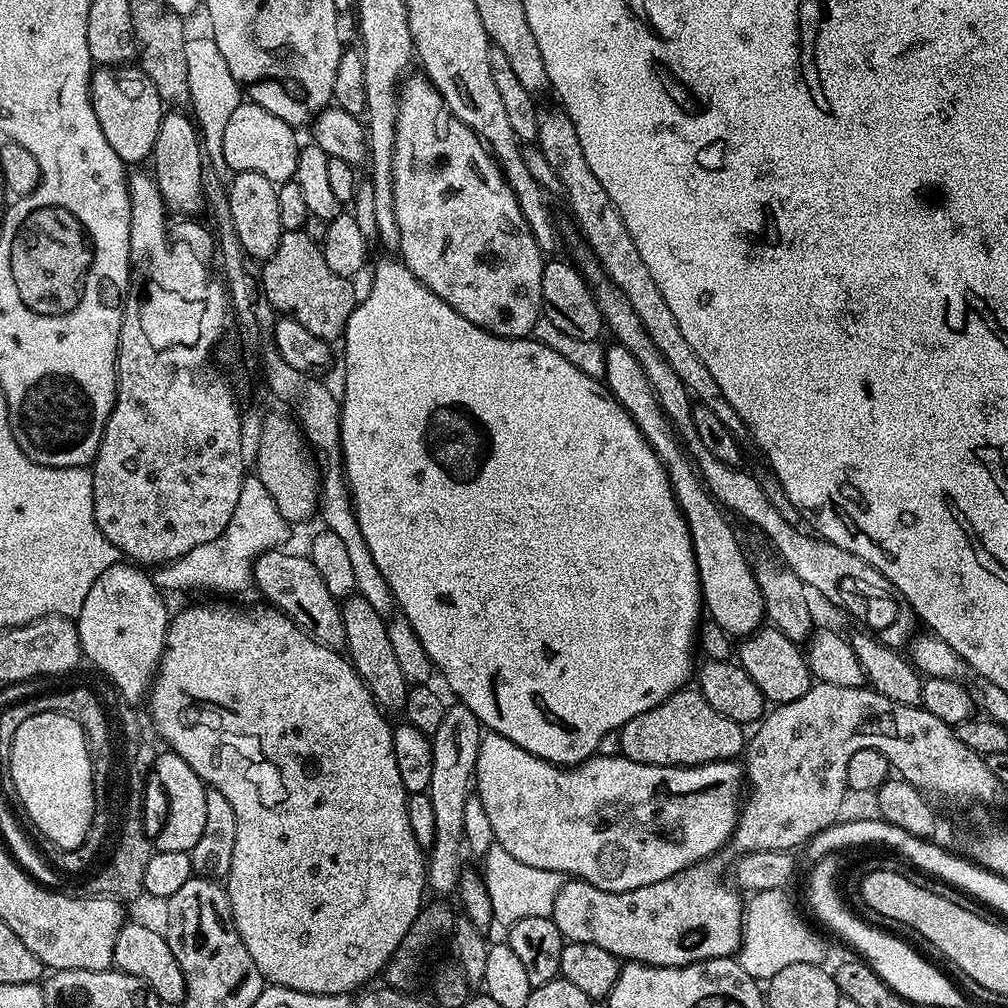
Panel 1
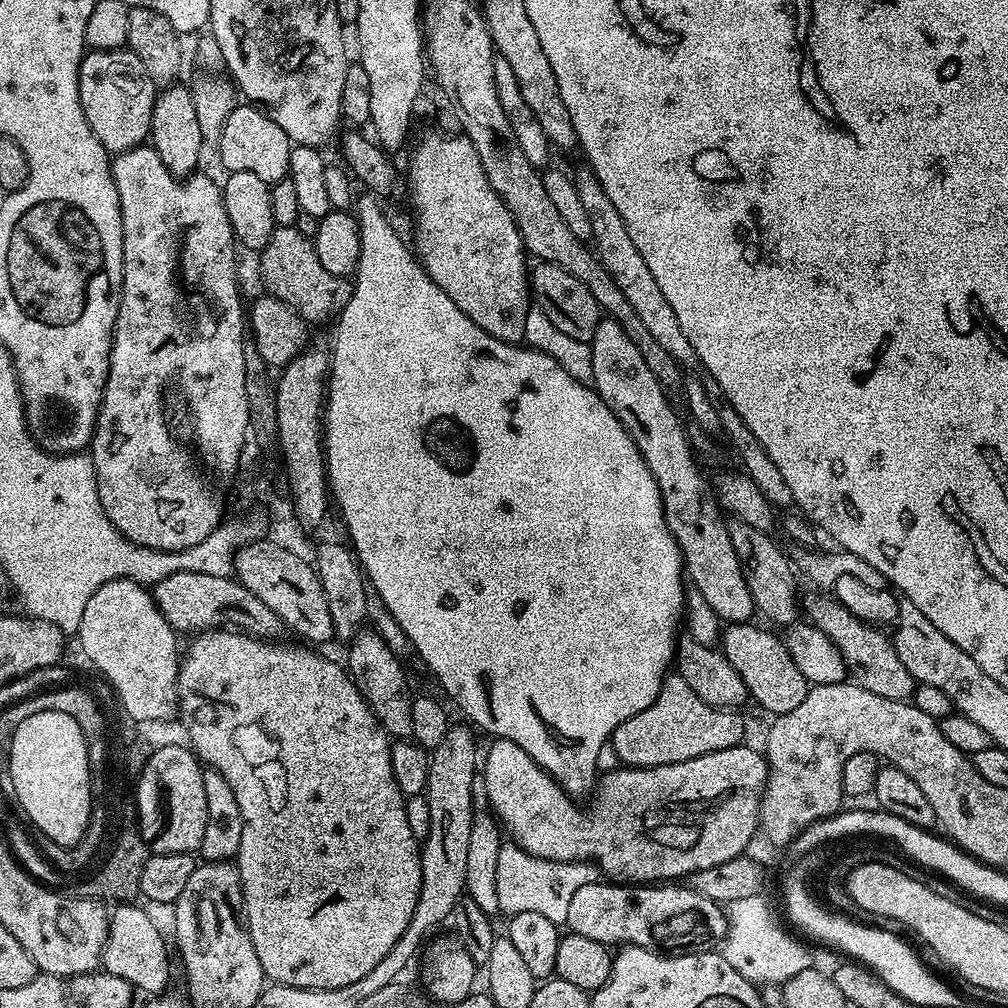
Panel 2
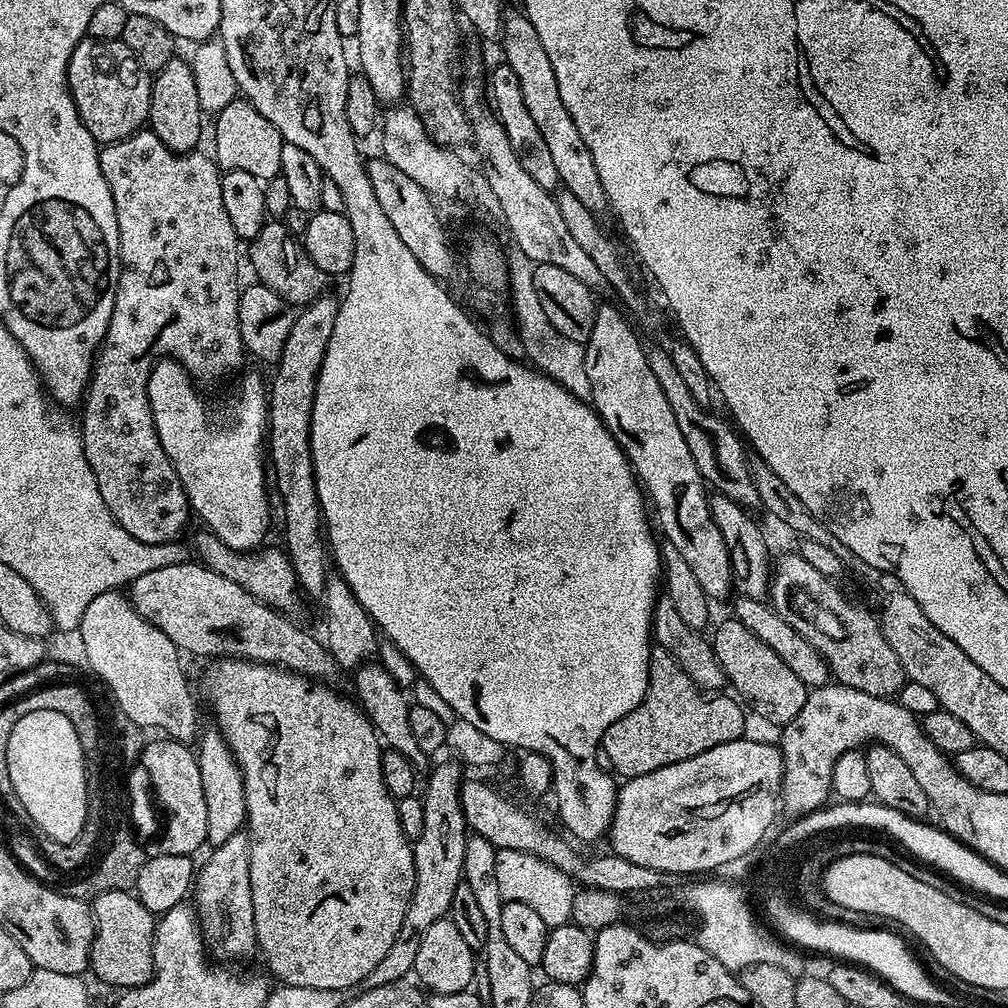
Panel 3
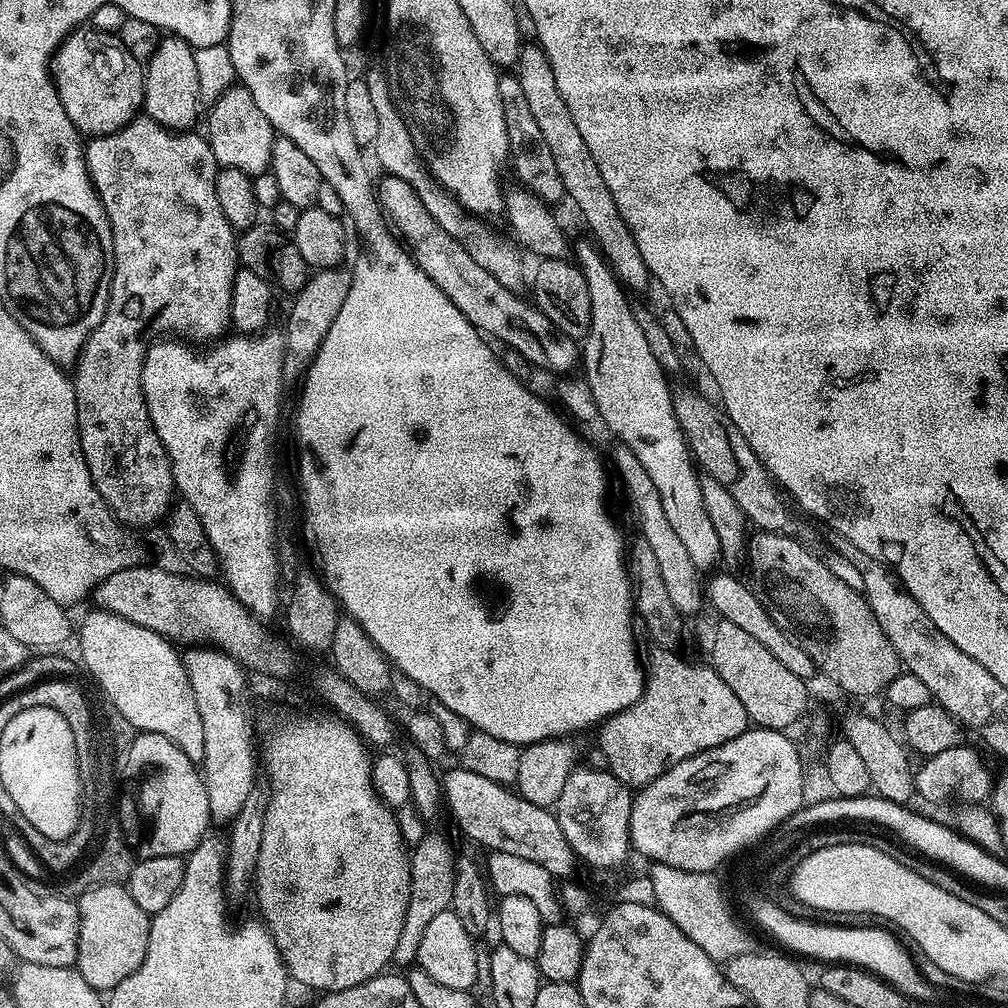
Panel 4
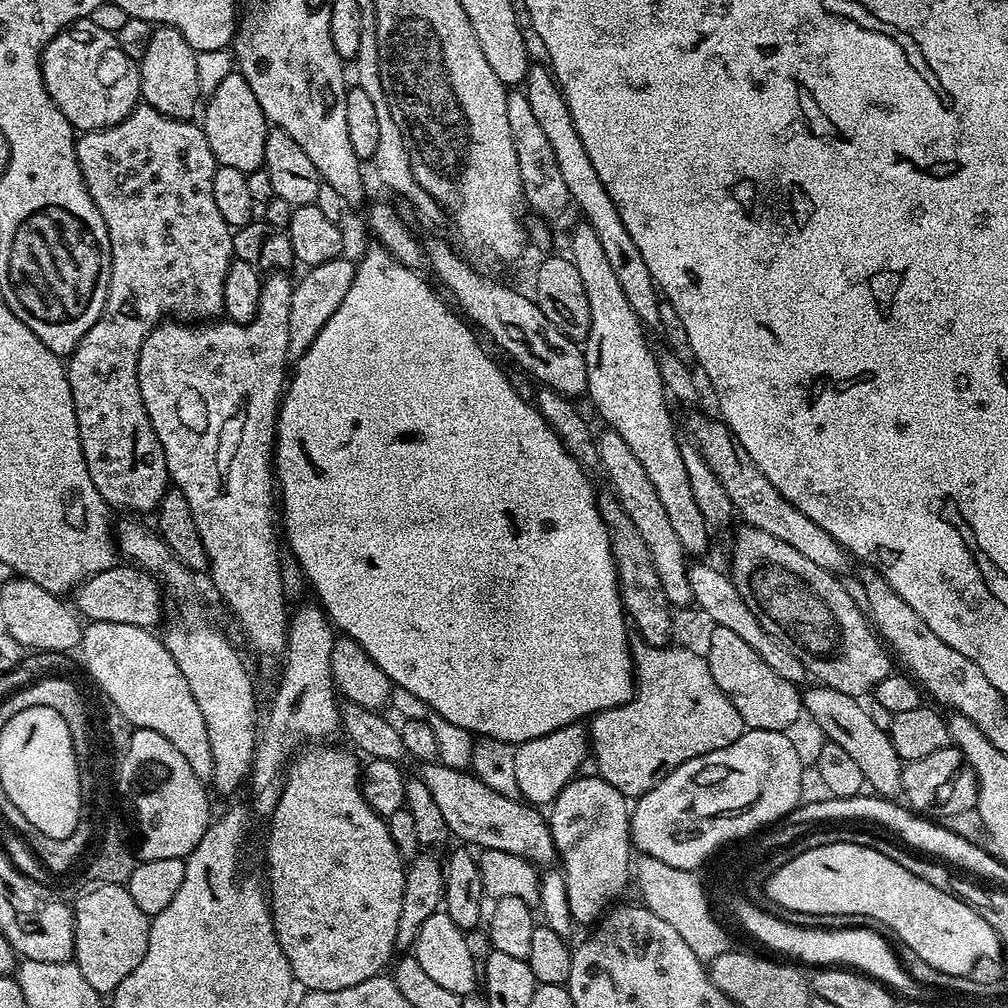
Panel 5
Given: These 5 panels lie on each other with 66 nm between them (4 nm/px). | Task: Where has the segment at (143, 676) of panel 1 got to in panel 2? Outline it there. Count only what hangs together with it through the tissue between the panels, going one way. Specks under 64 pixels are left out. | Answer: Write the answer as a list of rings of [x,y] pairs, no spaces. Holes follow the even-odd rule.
[[[114,580],[98,586],[90,602],[86,602],[78,639],[89,662],[101,672],[97,673],[110,685],[114,696],[116,691],[125,717],[141,722],[168,720],[177,715],[178,633],[166,622],[145,585],[133,580]]]

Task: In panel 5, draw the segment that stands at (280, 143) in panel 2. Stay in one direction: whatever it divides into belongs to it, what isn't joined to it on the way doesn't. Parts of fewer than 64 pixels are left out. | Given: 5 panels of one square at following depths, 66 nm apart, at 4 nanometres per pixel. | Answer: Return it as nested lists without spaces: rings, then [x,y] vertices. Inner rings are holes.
[[[233,70],[219,83],[218,88],[207,97],[202,108],[202,116],[203,112],[202,127],[217,165],[234,166],[234,170],[246,173],[264,166],[270,121],[264,115],[258,98],[254,98],[250,82],[246,82],[246,78],[239,70]]]

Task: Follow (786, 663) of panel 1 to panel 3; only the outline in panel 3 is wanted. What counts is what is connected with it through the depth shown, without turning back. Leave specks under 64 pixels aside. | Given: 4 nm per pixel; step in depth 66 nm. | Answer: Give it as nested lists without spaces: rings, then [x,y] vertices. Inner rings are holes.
[[[729,618],[722,621],[716,633],[710,636],[710,643],[724,671],[725,681],[730,688],[732,684],[731,691],[762,719],[783,726],[792,721],[802,706],[806,706],[810,689],[804,685],[802,678],[798,678],[798,674],[794,674],[794,670],[790,670],[790,666],[786,666],[786,662],[782,662],[782,658],[778,658],[778,654],[774,654],[762,638],[758,638],[758,634],[746,630],[740,620]]]

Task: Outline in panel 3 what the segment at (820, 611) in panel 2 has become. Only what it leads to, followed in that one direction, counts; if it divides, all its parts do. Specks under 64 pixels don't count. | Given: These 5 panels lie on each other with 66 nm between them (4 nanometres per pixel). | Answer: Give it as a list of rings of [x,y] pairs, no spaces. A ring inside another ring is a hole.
[[[799,554],[784,556],[775,561],[772,570],[770,604],[822,654],[835,683],[862,690],[862,694],[895,697],[906,682],[898,654],[894,654],[884,637],[879,619],[872,617],[862,605],[847,600],[836,584],[833,577],[814,569]]]

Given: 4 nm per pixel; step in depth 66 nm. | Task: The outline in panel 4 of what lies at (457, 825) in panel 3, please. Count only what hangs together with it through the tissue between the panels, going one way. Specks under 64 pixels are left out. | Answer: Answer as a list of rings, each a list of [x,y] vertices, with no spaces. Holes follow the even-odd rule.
[[[429,831],[418,842],[410,852],[410,902],[406,906],[406,922],[402,922],[402,934],[398,938],[398,943],[394,945],[392,964],[397,969],[404,970],[415,965],[418,961],[418,946],[422,942],[422,934],[426,930],[426,925],[433,921],[443,911],[451,909],[452,895],[454,894],[454,878],[456,877],[457,853],[452,853],[452,844],[440,832]]]

